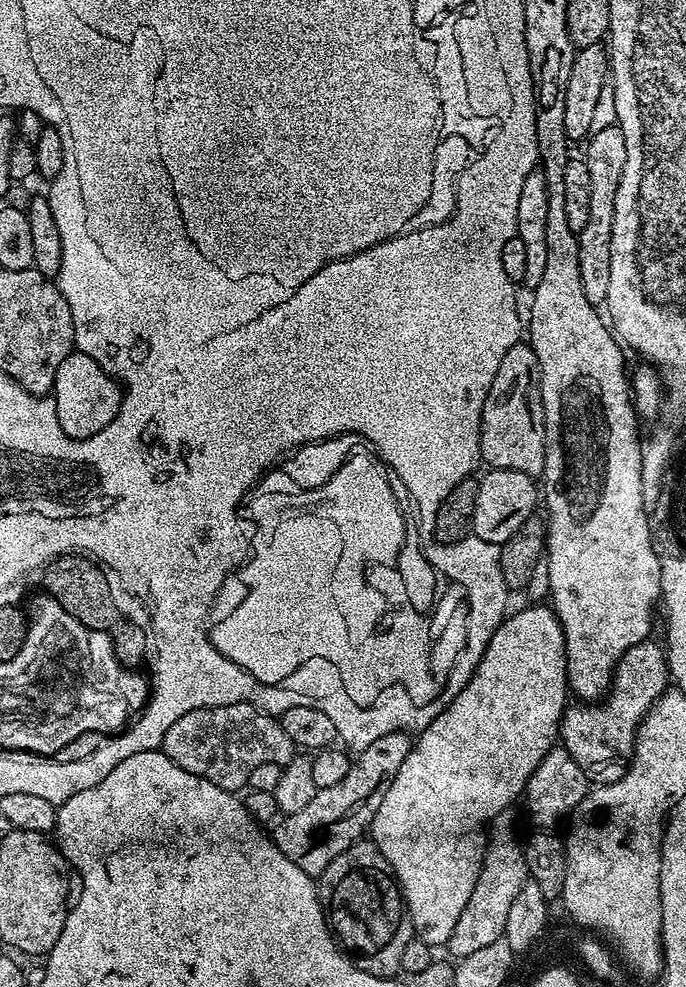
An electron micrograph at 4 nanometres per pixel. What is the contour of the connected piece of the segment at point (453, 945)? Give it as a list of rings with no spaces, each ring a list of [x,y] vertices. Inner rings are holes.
[[[508,828],[501,832],[493,831],[484,849],[482,870],[478,874],[478,882],[474,882],[470,902],[466,902],[466,907],[462,909],[462,915],[454,926],[454,934],[450,934],[446,945],[446,951],[452,958],[461,960],[466,958],[466,954],[474,954],[479,948],[490,946],[490,942],[503,940],[510,906],[518,895],[518,890],[522,890],[522,886],[527,883],[528,867],[521,841],[516,841]]]

